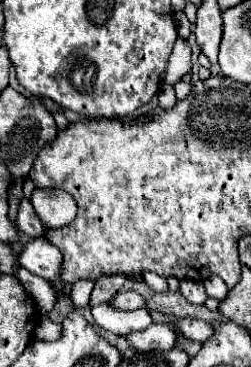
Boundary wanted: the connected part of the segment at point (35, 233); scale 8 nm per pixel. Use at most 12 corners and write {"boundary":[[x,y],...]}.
{"boundary":[[29,199],[19,203],[17,227],[29,237],[45,237],[47,225]]}

